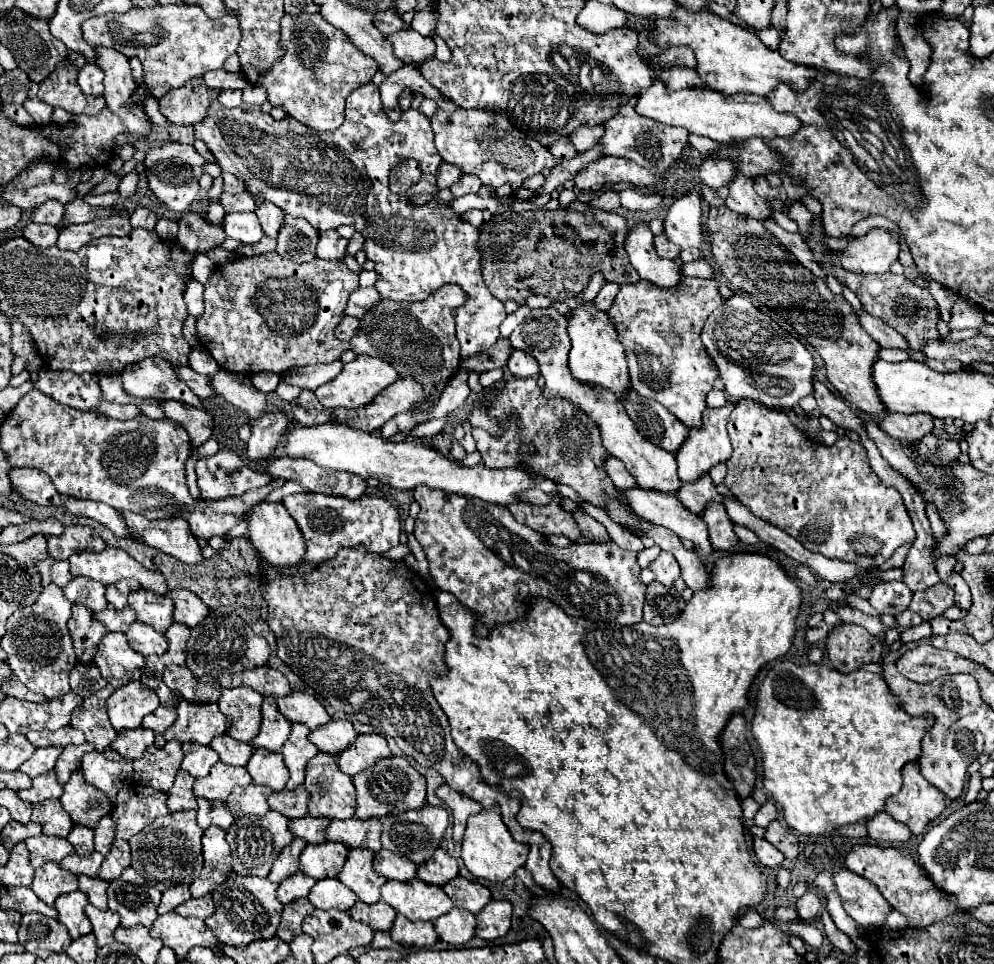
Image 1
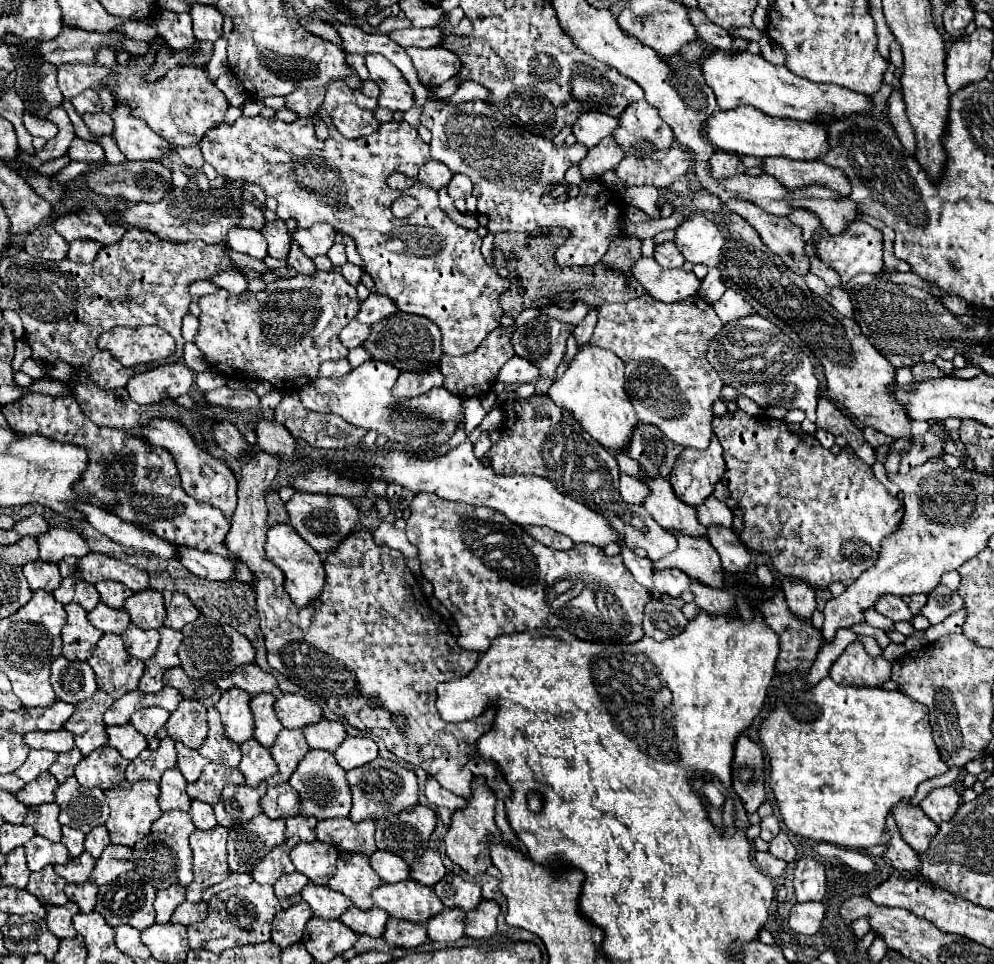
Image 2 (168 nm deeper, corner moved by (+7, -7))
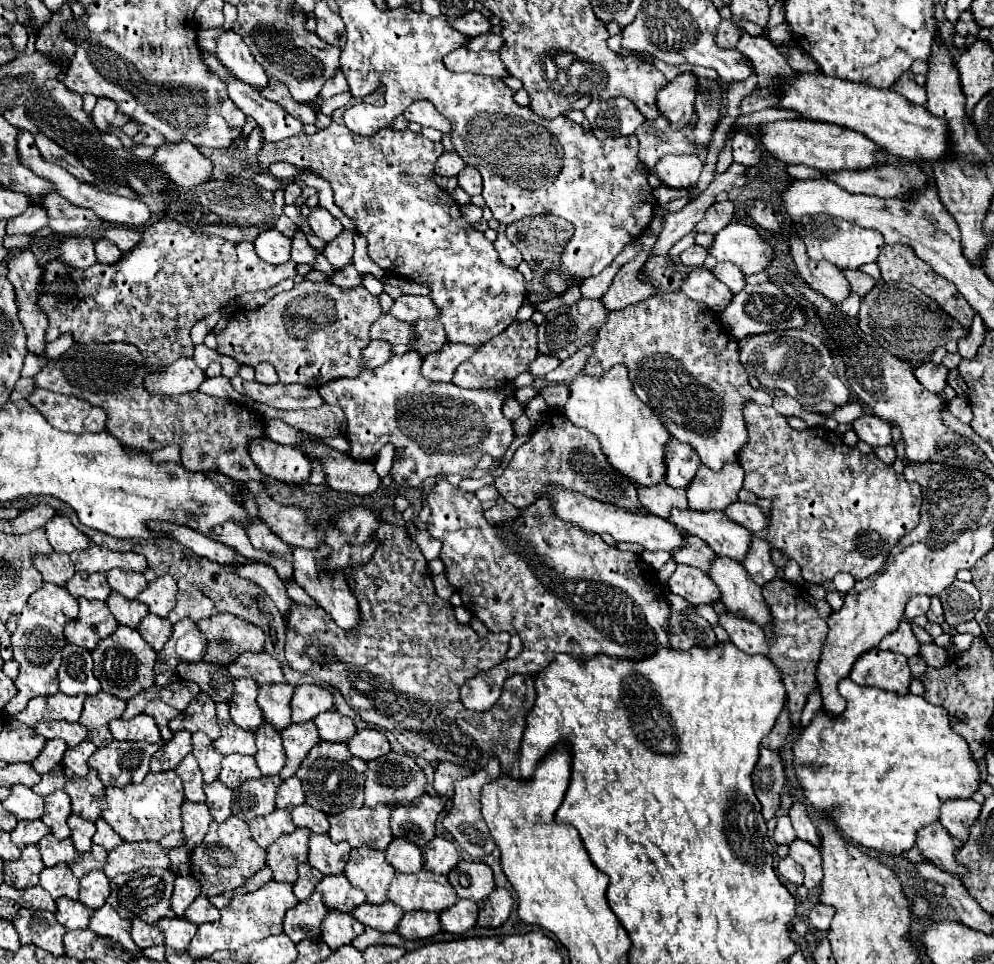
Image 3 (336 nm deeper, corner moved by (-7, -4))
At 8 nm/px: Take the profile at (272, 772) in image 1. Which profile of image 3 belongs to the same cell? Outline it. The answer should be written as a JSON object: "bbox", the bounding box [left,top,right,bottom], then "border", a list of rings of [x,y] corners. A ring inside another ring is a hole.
{"bbox":[257,724,285,776],"border":[[[263,724],[257,732],[257,766],[261,770],[261,774],[271,776],[271,774],[279,774],[281,768],[285,766],[285,750],[281,746],[281,736],[277,730],[273,730],[271,724]]]}

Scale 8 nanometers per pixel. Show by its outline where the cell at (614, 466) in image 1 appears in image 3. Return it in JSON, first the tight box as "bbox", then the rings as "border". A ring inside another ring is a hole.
{"bbox":[639,482,687,518],"border":[[[659,482],[659,486],[639,486],[639,500],[641,504],[655,516],[669,518],[671,508],[687,508],[685,490],[675,490],[667,486],[665,482]]]}

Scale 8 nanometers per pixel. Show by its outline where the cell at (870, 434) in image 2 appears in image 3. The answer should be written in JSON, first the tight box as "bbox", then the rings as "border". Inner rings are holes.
{"bbox":[853,414,889,446],"border":[[[863,414],[853,422],[853,430],[857,432],[859,440],[867,442],[869,446],[889,446],[889,424],[877,416]]]}

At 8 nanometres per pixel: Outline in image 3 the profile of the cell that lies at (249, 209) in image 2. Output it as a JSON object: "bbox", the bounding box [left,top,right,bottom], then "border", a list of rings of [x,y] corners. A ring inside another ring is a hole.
{"bbox":[275,214,295,238],"border":[[[281,214],[279,216],[279,222],[277,222],[277,226],[275,226],[283,236],[287,236],[287,238],[293,238],[293,232],[295,232],[295,224],[291,222],[291,218],[287,218],[285,214]]]}

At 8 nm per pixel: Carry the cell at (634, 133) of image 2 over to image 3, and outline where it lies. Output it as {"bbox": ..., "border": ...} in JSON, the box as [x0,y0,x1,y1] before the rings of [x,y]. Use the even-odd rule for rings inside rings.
{"bbox":[657,72,695,132],"border":[[[685,72],[671,80],[657,94],[657,110],[659,116],[667,118],[669,132],[681,132],[693,118],[693,102],[695,102],[695,76]]]}

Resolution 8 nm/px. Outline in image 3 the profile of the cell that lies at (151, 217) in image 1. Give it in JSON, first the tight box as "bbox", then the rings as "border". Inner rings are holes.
{"bbox":[103,226,141,252],"border":[[[111,226],[107,228],[103,238],[115,242],[115,246],[119,246],[119,250],[125,252],[125,250],[131,250],[141,240],[141,230],[135,230],[129,226]]]}

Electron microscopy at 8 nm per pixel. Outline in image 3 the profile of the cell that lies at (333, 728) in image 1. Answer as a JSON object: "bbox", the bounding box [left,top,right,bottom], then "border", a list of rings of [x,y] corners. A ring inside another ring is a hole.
{"bbox":[315,710,357,742],"border":[[[337,710],[319,714],[315,718],[315,724],[321,740],[327,740],[327,742],[347,742],[357,732],[353,720],[347,716],[341,716]]]}

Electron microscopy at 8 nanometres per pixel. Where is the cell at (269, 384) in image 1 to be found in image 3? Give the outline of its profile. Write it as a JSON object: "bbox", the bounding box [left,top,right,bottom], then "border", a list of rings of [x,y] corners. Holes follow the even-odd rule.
{"bbox":[231,376,323,410],"border":[[[241,376],[231,378],[231,386],[243,394],[249,396],[257,404],[265,404],[279,410],[301,410],[301,408],[319,408],[323,404],[321,396],[317,394],[317,388],[301,386],[301,384],[273,384],[265,386],[259,382],[245,382]]]}

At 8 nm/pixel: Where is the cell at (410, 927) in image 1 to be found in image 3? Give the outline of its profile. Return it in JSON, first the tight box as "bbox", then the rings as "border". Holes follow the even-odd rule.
{"bbox":[397,910,441,940],"border":[[[415,910],[415,912],[405,912],[405,916],[401,918],[397,932],[405,938],[405,940],[425,940],[435,936],[441,930],[439,918],[435,912],[423,912],[423,910]]]}

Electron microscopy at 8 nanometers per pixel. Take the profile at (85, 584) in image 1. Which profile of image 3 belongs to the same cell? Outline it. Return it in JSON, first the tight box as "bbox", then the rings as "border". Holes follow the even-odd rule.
{"bbox":[65,572,111,600],"border":[[[77,572],[65,586],[69,594],[75,598],[89,598],[89,600],[107,600],[111,594],[111,588],[107,584],[107,578],[103,572],[87,574],[87,572]]]}

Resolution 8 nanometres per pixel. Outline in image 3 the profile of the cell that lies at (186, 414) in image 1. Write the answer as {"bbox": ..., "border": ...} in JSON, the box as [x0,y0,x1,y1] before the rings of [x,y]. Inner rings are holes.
{"bbox":[249,438,311,484],"border":[[[259,438],[259,442],[251,442],[249,454],[265,476],[281,482],[305,484],[311,474],[311,462],[295,446],[283,446],[269,438]]]}

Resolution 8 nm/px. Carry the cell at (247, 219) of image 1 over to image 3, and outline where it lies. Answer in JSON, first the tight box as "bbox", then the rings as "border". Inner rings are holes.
{"bbox":[253,230,291,264],"border":[[[265,230],[255,238],[253,246],[257,256],[269,264],[283,264],[289,260],[291,240],[277,230]]]}

